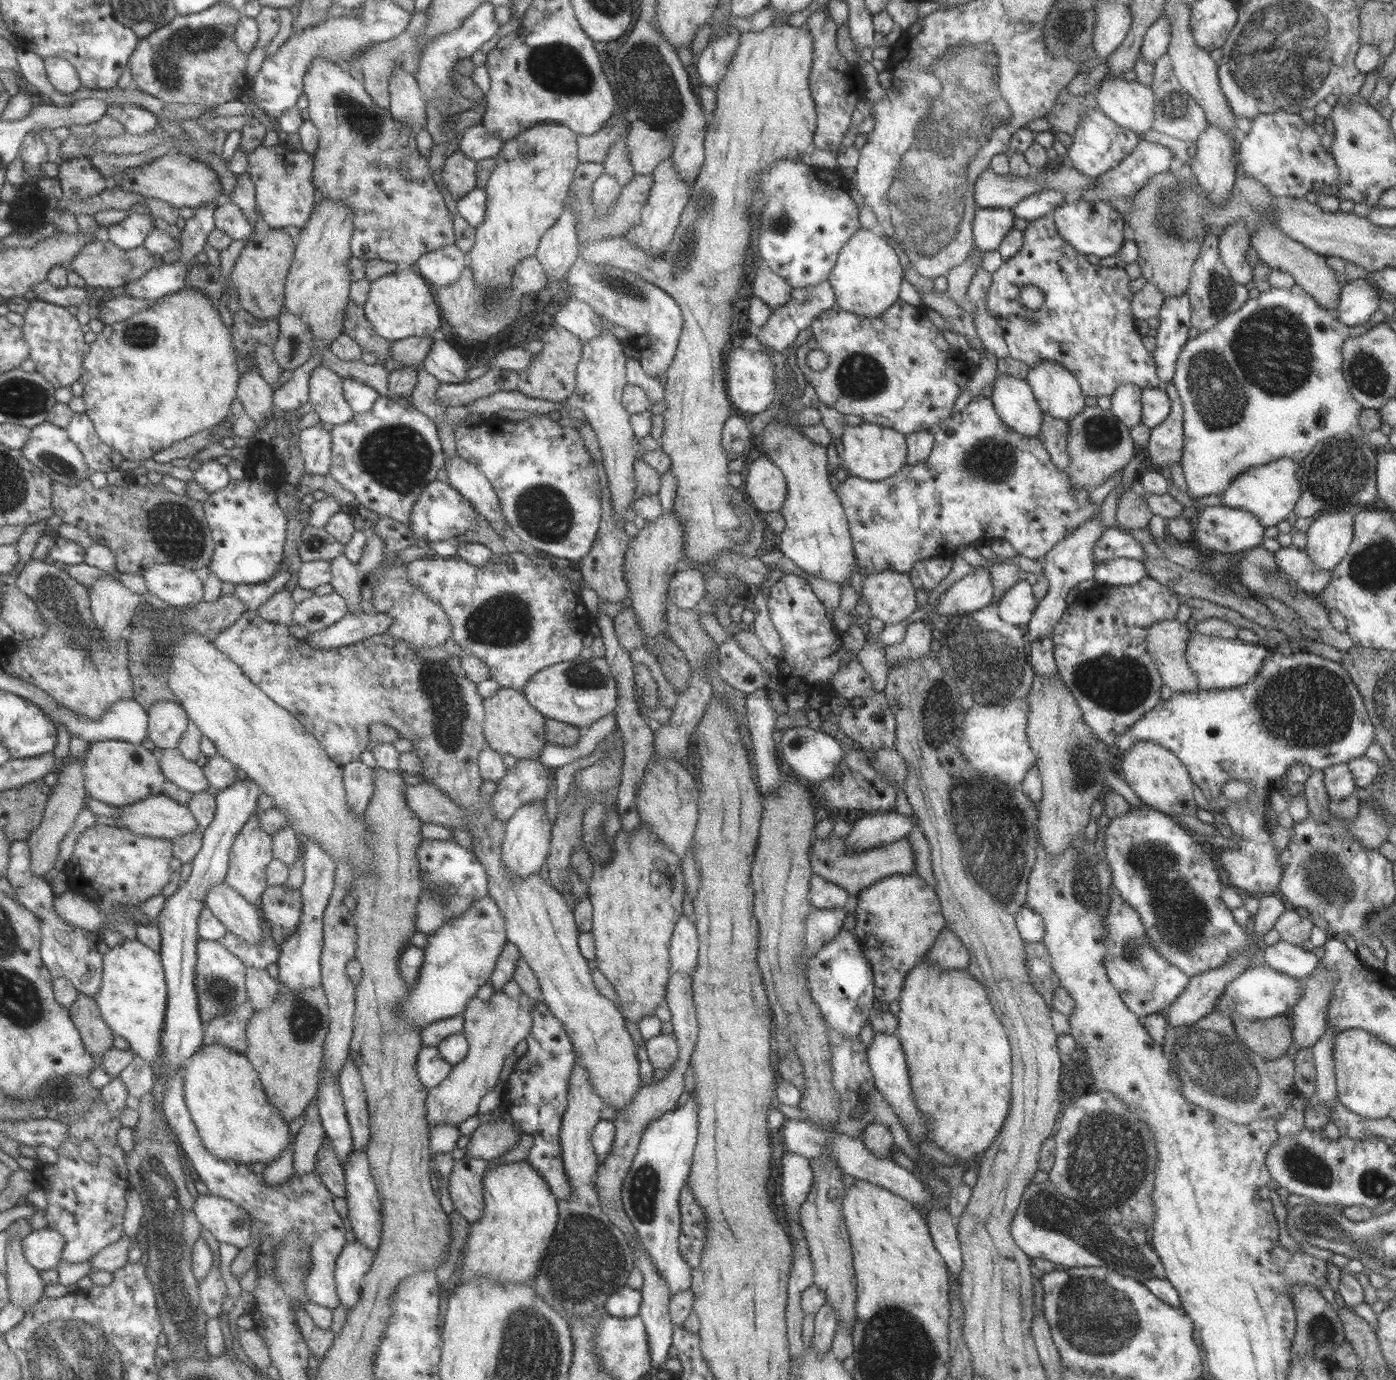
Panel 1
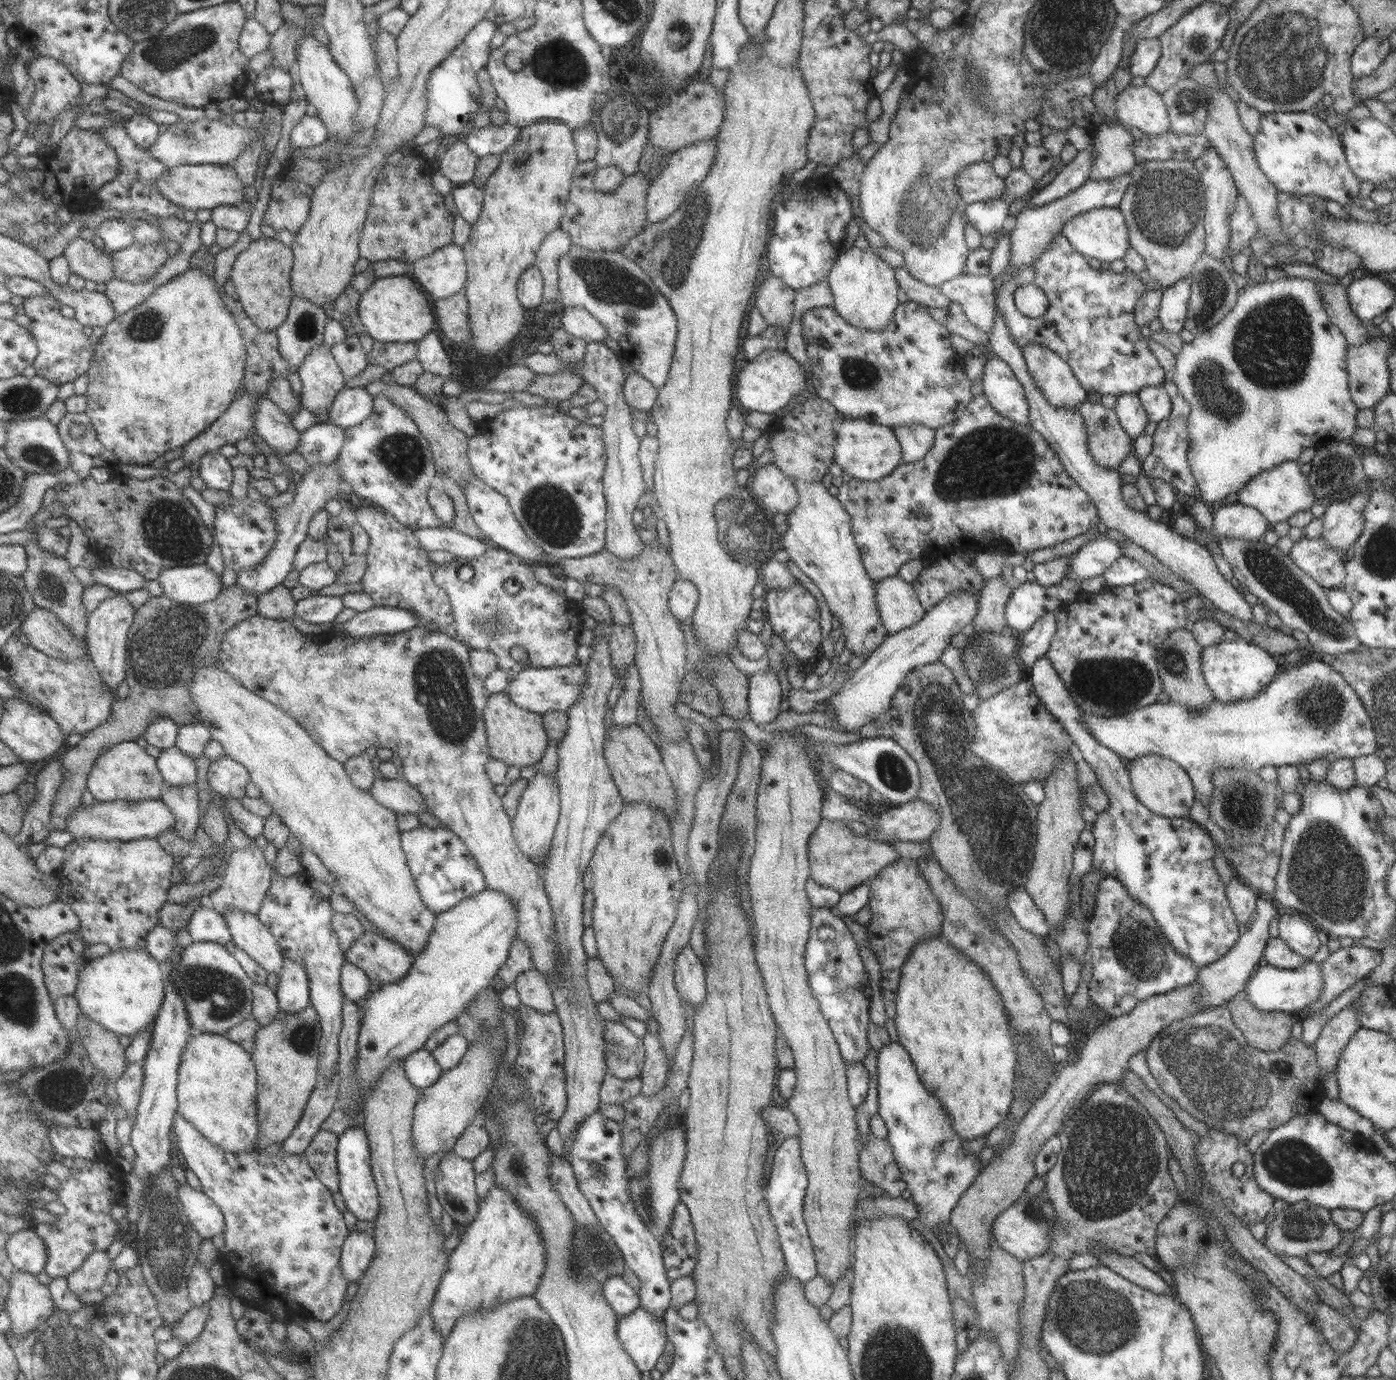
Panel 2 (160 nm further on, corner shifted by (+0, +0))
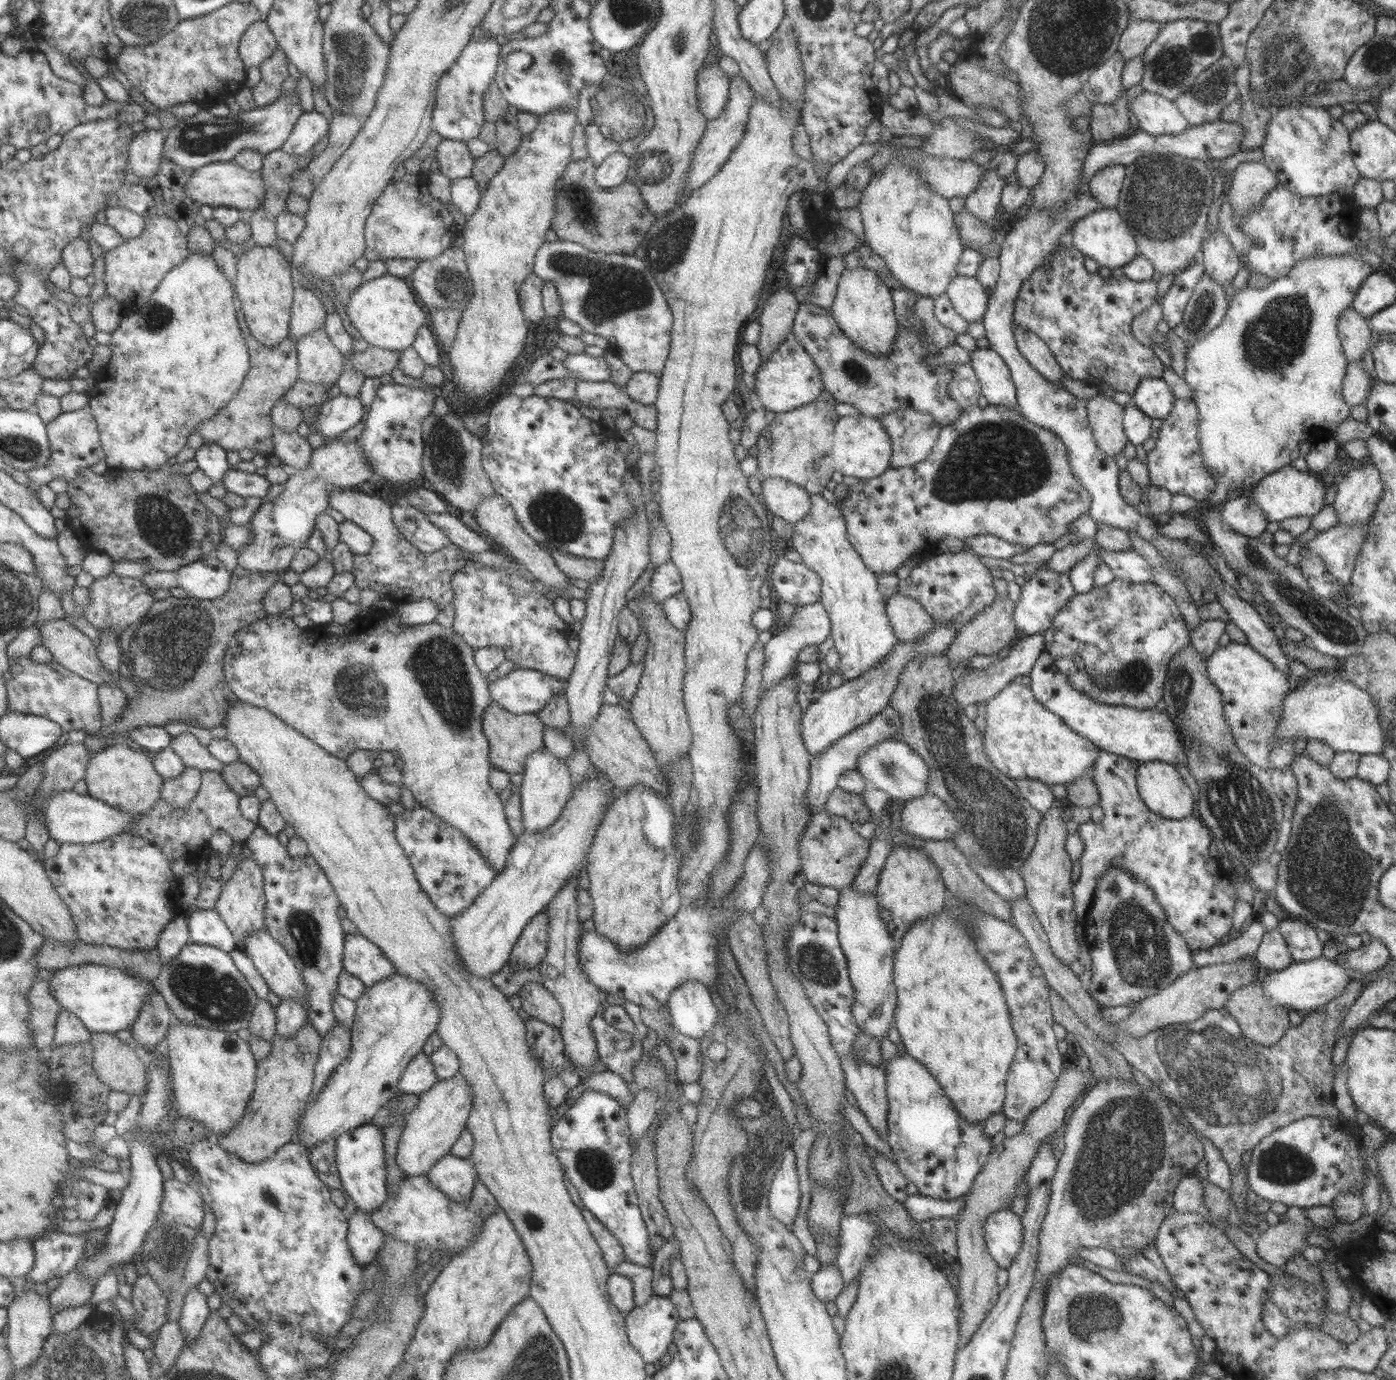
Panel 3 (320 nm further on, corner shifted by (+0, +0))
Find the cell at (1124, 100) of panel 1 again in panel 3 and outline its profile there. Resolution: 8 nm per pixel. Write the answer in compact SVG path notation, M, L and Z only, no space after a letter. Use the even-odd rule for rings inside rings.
M1142 91L1130 107L1139 122L1139 130L1153 137L1179 135L1189 126L1177 105L1158 94Z

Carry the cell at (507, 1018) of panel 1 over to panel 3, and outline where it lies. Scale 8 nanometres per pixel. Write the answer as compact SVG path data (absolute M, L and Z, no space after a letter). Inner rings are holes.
M457 1072L451 1078L439 1080L429 1090L419 1096L417 1105L411 1113L405 1118L405 1126L401 1130L401 1136L397 1141L397 1154L395 1154L395 1165L399 1167L399 1171L407 1177L425 1175L433 1164L440 1160L443 1156L450 1153L451 1146L461 1132L465 1129L467 1118L471 1110L471 1093L469 1093L469 1085L465 1083L465 1079Z

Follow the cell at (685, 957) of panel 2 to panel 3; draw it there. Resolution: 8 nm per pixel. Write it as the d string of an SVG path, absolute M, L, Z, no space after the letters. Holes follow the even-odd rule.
M694 980L670 992L666 1007L673 1028L698 1041L712 1031L719 1015L709 991Z

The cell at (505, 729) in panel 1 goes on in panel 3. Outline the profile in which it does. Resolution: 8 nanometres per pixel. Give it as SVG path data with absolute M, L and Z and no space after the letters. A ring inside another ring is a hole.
M492 700L482 712L481 724L488 741L490 763L509 775L522 773L527 756L544 749L542 730L545 726L536 713L511 714Z

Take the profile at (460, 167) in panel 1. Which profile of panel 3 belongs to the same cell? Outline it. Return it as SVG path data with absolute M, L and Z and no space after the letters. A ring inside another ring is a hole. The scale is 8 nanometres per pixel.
M442 139L435 150L438 171L451 181L470 177L474 159L469 155L465 143Z

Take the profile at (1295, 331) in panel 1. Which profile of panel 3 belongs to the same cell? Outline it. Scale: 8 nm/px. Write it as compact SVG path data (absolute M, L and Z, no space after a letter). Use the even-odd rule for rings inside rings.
M1356 227L1355 234L1358 238L1356 251L1340 255L1315 255L1299 260L1286 276L1271 281L1265 288L1251 288L1246 286L1244 289L1234 291L1233 297L1228 301L1226 314L1221 322L1207 333L1201 340L1191 344L1185 355L1185 372L1183 379L1193 389L1191 400L1195 403L1198 422L1198 435L1200 440L1200 449L1203 462L1213 475L1216 485L1209 498L1203 500L1203 505L1221 504L1228 500L1231 491L1247 492L1261 478L1287 466L1295 458L1299 458L1299 442L1307 440L1311 443L1329 439L1332 436L1335 427L1343 420L1350 417L1349 410L1342 397L1341 385L1346 373L1346 364L1348 360L1342 351L1342 346L1337 334L1337 319L1339 315L1351 304L1356 295L1357 289L1363 283L1363 280L1373 272L1371 266L1363 260L1359 253L1359 247L1365 245L1370 238L1367 229Z

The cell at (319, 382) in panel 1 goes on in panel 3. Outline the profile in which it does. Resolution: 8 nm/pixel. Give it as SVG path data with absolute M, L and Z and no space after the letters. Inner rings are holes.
M323 327L304 334L295 343L299 380L321 386L325 385L327 387L338 379L344 366L342 354L331 344Z

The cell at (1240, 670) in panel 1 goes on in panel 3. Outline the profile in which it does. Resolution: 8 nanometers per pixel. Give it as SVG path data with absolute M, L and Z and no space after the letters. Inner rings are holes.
M1232 640L1225 647L1218 647L1205 661L1208 680L1221 693L1223 712L1234 745L1251 764L1269 770L1271 737L1282 718L1282 700L1289 693L1288 676L1273 668L1269 660L1246 643Z

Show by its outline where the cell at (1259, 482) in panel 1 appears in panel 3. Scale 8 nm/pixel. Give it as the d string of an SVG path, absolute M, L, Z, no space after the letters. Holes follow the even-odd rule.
M1287 465L1261 478L1248 489L1247 493L1259 505L1269 522L1279 522L1291 520L1293 517L1311 519L1324 507L1326 487L1318 474L1311 473L1309 470L1301 472Z

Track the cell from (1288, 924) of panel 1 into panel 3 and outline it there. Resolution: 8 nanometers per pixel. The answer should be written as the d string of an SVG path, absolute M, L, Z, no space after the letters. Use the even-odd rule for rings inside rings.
M1283 918L1278 922L1277 930L1284 938L1292 962L1311 960L1322 955L1323 944L1315 935L1316 928L1313 925Z

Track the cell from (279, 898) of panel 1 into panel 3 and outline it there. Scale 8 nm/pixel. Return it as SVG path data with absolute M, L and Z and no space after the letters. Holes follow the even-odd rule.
M258 824L243 843L250 850L249 858L261 868L263 892L266 898L264 906L266 931L273 937L273 940L281 944L301 971L310 1002L309 1019L312 1020L313 1028L322 1037L336 1023L336 1018L331 1012L331 1001L337 993L339 973L343 971L342 952L345 932L341 928L339 914L337 914L339 901L329 880L312 856L307 854L301 858L290 857L286 846L280 844L275 835L267 834L265 829Z

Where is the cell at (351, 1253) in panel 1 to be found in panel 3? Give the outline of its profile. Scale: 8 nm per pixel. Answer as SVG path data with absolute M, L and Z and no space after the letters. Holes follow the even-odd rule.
M357 1209L348 1216L346 1240L354 1259L365 1266L376 1255L383 1244L383 1232L373 1226L370 1213Z

